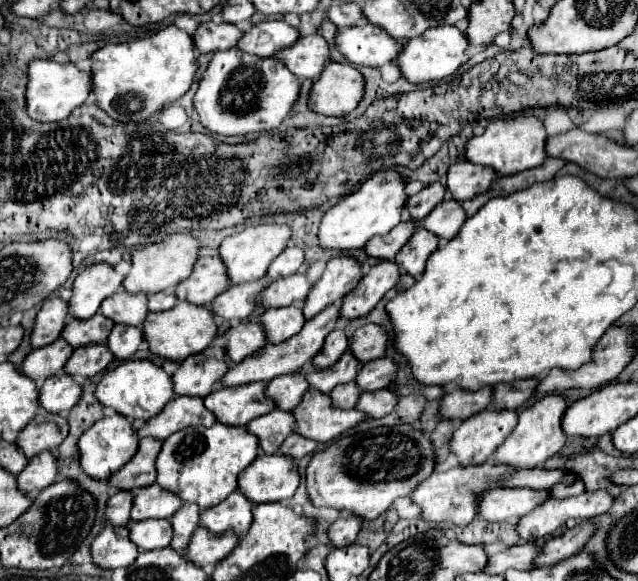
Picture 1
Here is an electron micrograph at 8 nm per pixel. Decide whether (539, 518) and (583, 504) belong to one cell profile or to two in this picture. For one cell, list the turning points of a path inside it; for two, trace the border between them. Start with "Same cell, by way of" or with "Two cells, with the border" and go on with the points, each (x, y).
Same cell, by way of (561, 508)

